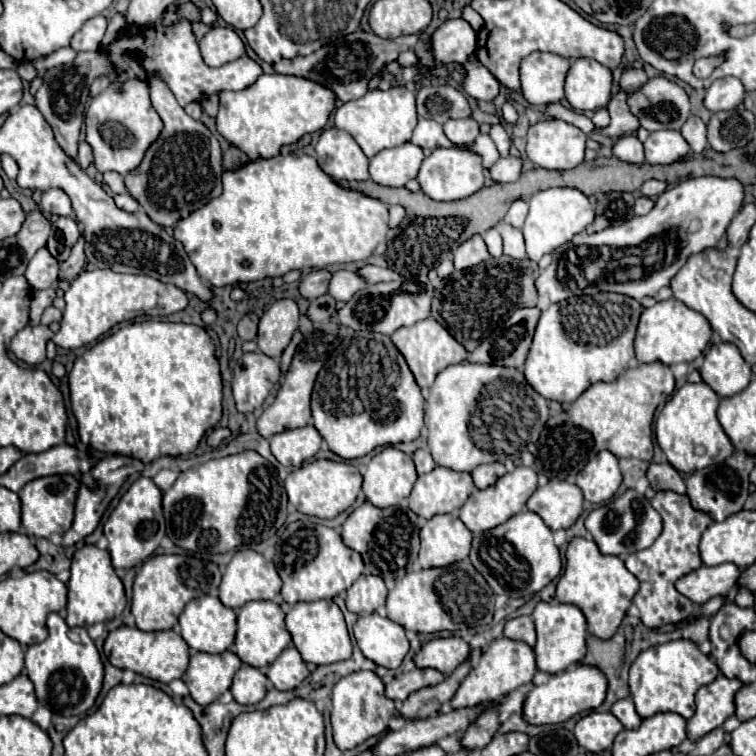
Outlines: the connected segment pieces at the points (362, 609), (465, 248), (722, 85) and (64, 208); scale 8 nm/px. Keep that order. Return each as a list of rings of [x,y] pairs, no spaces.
[[[359,576],[347,590],[347,610],[355,614],[371,614],[387,600],[387,588],[379,576]]]
[[[477,234],[473,236],[471,240],[463,242],[457,250],[455,250],[455,258],[453,258],[453,264],[455,264],[455,270],[465,270],[469,266],[475,266],[483,260],[489,258],[489,252],[487,252],[487,246],[483,242],[483,238]]]
[[[727,76],[711,84],[705,96],[705,108],[709,112],[735,110],[743,102],[743,98],[745,98],[745,86],[741,86],[741,80]]]
[[[49,188],[41,194],[41,202],[39,208],[47,214],[57,214],[57,216],[71,216],[73,208],[69,202],[69,196],[59,190],[59,188]]]

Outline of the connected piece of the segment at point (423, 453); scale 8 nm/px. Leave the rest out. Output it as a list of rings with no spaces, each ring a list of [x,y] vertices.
[[[417,450],[417,452],[413,454],[413,462],[415,462],[417,474],[427,474],[427,472],[431,472],[431,470],[437,466],[437,464],[433,462],[429,450]]]

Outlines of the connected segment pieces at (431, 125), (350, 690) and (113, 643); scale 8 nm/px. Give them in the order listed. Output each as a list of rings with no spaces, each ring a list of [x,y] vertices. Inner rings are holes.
[[[419,120],[415,132],[413,132],[413,138],[411,138],[413,144],[421,146],[423,150],[435,150],[435,148],[451,148],[453,144],[447,140],[445,132],[443,132],[443,126],[439,122],[433,122],[433,120]]]
[[[353,672],[349,676],[343,676],[333,688],[331,702],[333,738],[339,750],[355,748],[367,738],[385,732],[389,718],[395,714],[395,704],[385,696],[385,684],[375,672]]]
[[[121,626],[113,632],[109,632],[105,646],[103,646],[103,654],[107,656],[107,660],[121,668],[121,670],[133,670],[145,678],[169,684],[171,680],[177,680],[185,674],[187,670],[187,662],[189,662],[189,646],[185,644],[185,640],[175,632],[175,630],[163,630],[163,632],[153,632],[149,638],[149,632],[143,632],[139,628],[127,628]]]

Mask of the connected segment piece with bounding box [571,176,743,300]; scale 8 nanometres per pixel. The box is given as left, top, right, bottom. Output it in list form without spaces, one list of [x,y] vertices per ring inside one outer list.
[[[691,178],[671,190],[665,190],[657,198],[655,208],[645,216],[635,216],[633,220],[627,220],[621,226],[611,226],[595,234],[577,234],[571,240],[575,246],[627,248],[627,270],[623,268],[625,278],[593,284],[583,288],[583,292],[617,292],[633,300],[655,296],[663,286],[669,284],[669,280],[677,274],[677,270],[685,264],[691,254],[701,252],[705,248],[713,248],[723,238],[729,222],[741,208],[741,202],[743,186],[733,178]]]

